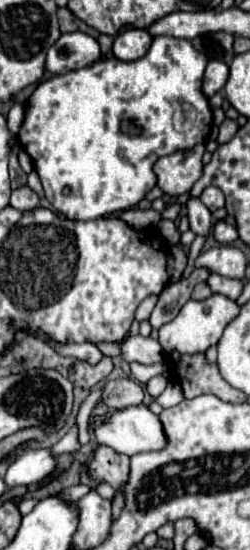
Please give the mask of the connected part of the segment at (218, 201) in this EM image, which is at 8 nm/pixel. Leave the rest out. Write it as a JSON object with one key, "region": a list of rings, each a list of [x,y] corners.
{"region":[[[214,185],[206,187],[206,189],[202,191],[200,199],[202,199],[202,203],[204,203],[210,211],[216,211],[216,209],[222,209],[222,207],[224,207],[224,195],[222,195],[222,191],[220,191],[218,187],[214,187]]]}

